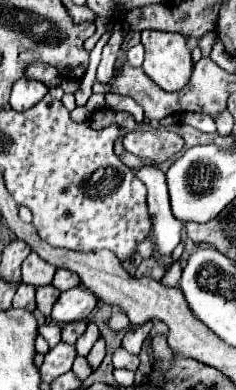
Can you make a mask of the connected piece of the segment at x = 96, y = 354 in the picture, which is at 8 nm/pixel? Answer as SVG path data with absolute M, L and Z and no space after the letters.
M100 336L100 338L94 342L94 346L92 346L90 354L88 354L88 362L92 364L94 370L100 366L100 362L102 362L102 358L104 358L104 348L106 348L106 344L104 344L104 338Z

